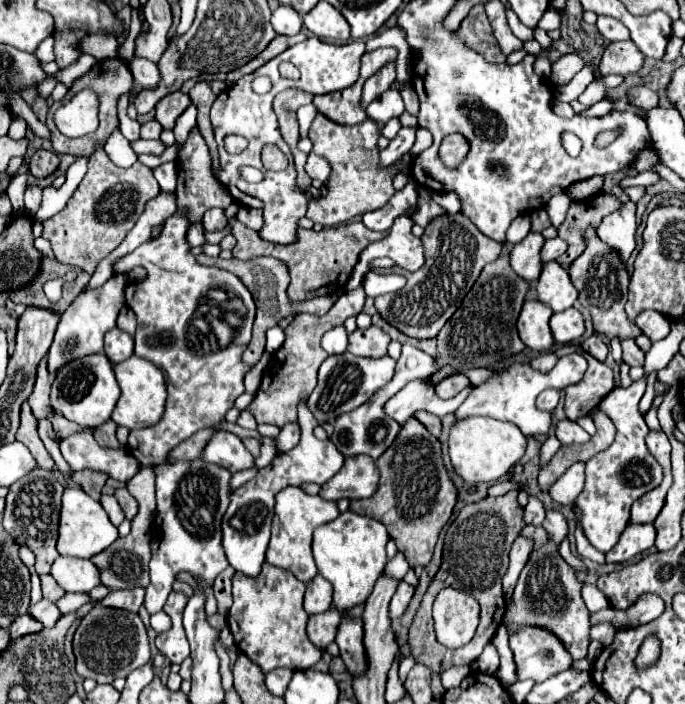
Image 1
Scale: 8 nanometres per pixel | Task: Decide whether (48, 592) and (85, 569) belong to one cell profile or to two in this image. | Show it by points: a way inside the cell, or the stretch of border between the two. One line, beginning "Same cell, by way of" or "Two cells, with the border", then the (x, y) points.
Two cells, with the border (50, 573), (51, 576), (53, 576), (53, 578), (56, 580), (56, 583), (59, 584), (59, 586), (63, 588), (63, 590), (66, 593)

